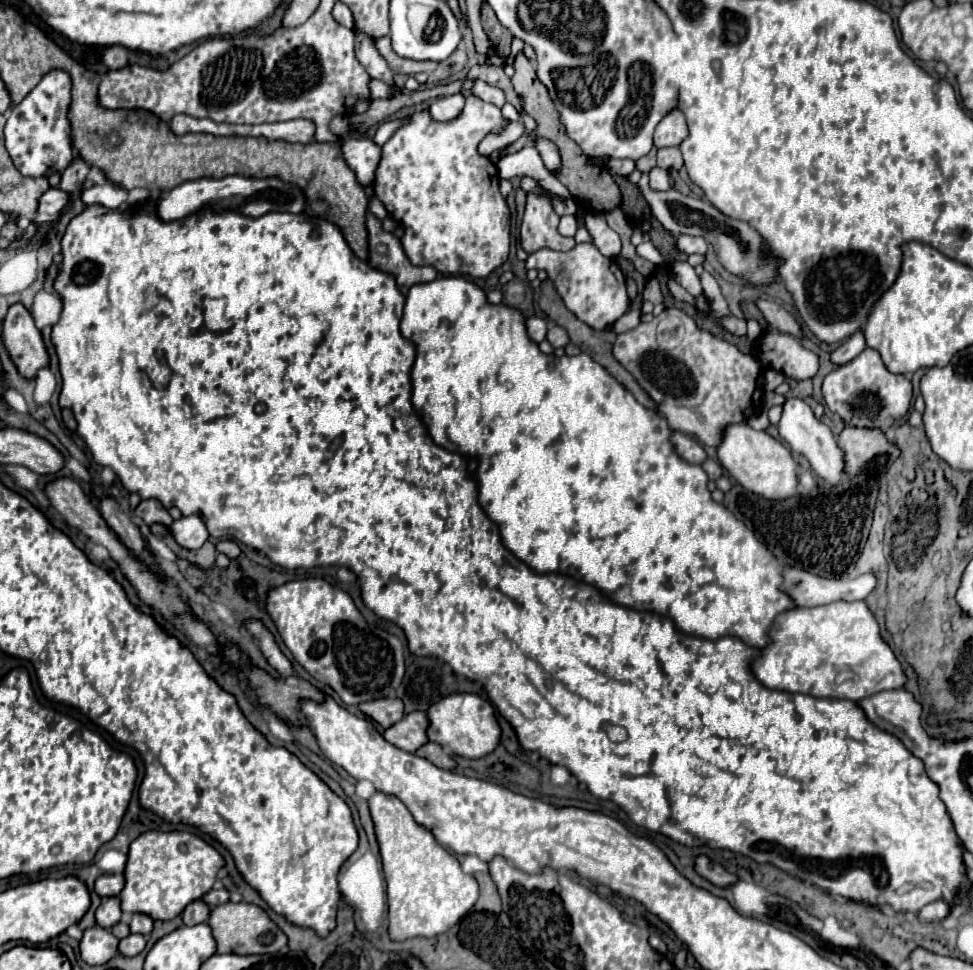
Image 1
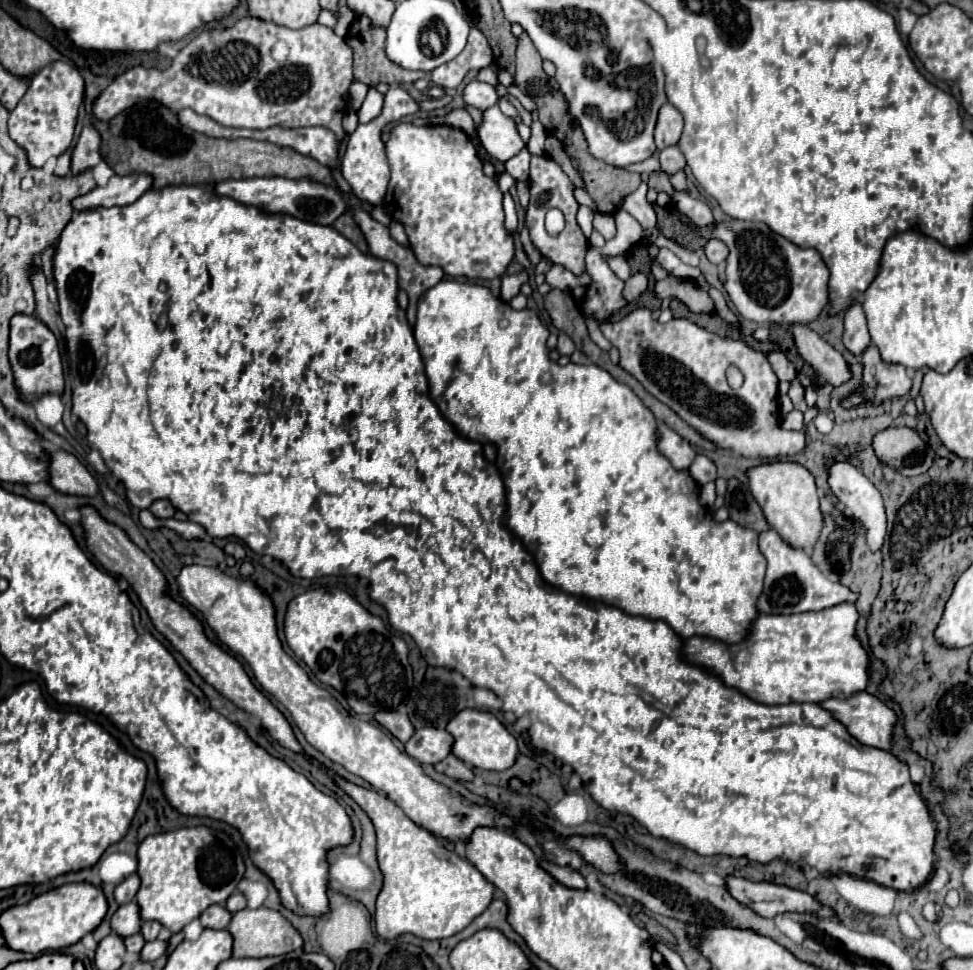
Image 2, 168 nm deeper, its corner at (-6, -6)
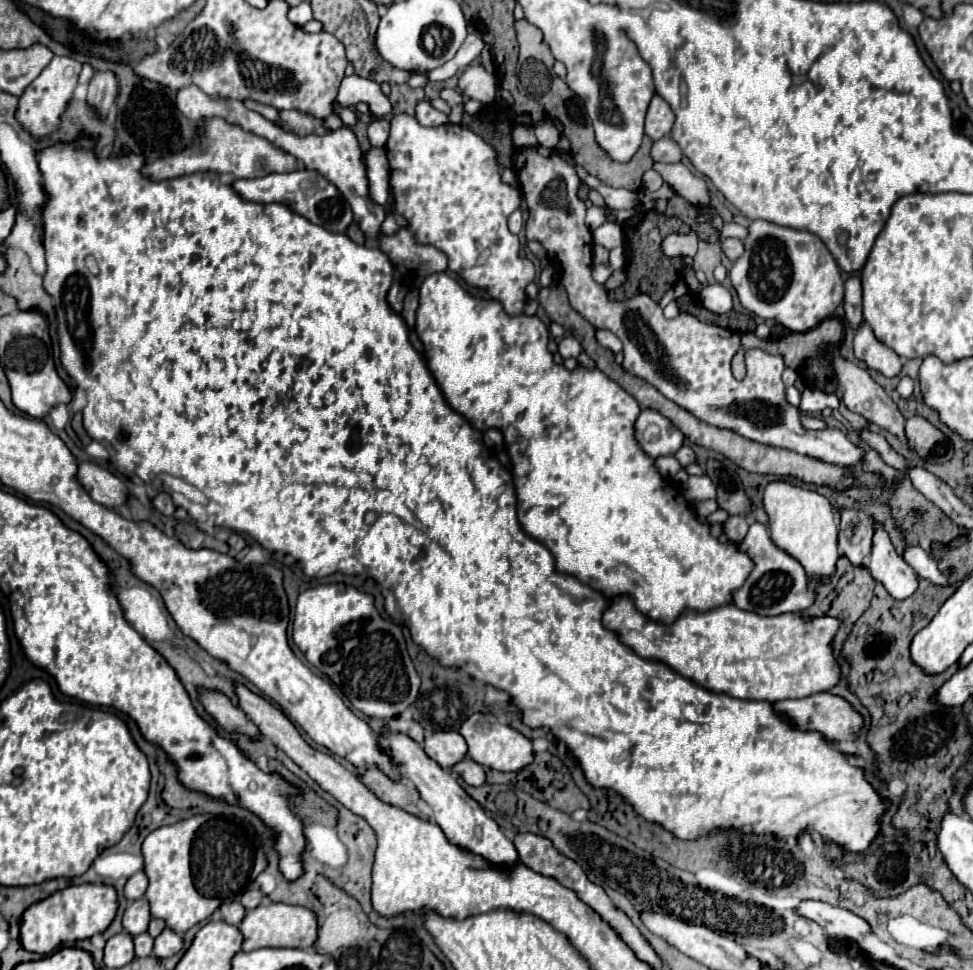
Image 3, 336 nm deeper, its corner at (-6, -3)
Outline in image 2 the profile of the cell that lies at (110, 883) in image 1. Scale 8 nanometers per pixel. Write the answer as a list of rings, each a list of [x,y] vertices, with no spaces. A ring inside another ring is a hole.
[[[131,874],[131,876],[125,878],[121,884],[117,884],[115,890],[113,890],[113,896],[115,896],[117,904],[127,904],[127,902],[131,902],[131,900],[135,898],[137,890],[139,890],[139,882],[141,882],[139,876],[137,876],[137,874]]]

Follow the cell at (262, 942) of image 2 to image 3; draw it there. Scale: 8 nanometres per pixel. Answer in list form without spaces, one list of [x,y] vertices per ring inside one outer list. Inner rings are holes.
[[[267,903],[259,905],[245,913],[245,919],[239,925],[245,941],[243,951],[253,951],[261,947],[297,947],[311,949],[317,939],[317,919],[315,913],[307,907],[287,905],[287,903]]]

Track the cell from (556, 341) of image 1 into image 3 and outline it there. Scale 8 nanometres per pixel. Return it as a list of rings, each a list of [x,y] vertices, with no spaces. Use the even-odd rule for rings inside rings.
[[[567,335],[567,337],[563,337],[563,339],[559,341],[559,353],[561,353],[563,359],[567,359],[567,357],[579,357],[581,345],[579,345],[579,341],[577,341],[575,337]]]

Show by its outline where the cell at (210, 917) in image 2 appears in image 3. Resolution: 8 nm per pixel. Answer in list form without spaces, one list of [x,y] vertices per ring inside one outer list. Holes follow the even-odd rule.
[[[223,903],[219,907],[219,913],[229,925],[239,925],[245,917],[245,907],[241,903]]]

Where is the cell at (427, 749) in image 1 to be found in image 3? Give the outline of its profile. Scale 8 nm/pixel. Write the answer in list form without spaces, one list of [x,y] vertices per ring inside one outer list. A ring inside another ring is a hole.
[[[469,757],[459,761],[453,767],[453,773],[457,777],[461,777],[467,785],[473,785],[473,787],[481,787],[485,783],[485,769],[479,763],[475,763],[473,759],[469,759]]]

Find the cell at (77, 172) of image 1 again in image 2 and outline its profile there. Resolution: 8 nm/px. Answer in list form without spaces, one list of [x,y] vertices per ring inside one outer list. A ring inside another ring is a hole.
[[[85,124],[71,154],[71,174],[83,174],[101,162],[99,134],[93,126]]]

